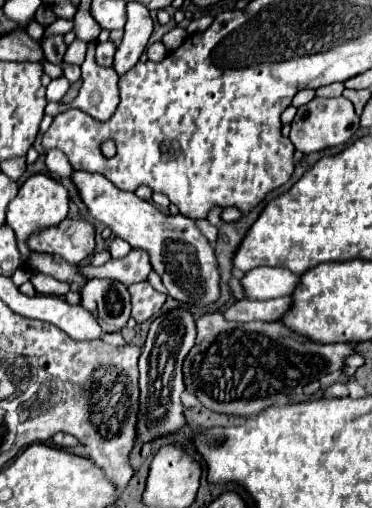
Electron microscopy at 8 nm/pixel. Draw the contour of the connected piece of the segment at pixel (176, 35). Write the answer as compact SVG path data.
M178 27L178 29L168 31L168 33L162 37L162 43L166 45L166 49L168 49L168 51L172 51L172 49L176 49L176 47L186 39L186 35L188 35L188 33L186 33L184 29L180 29L180 27Z

